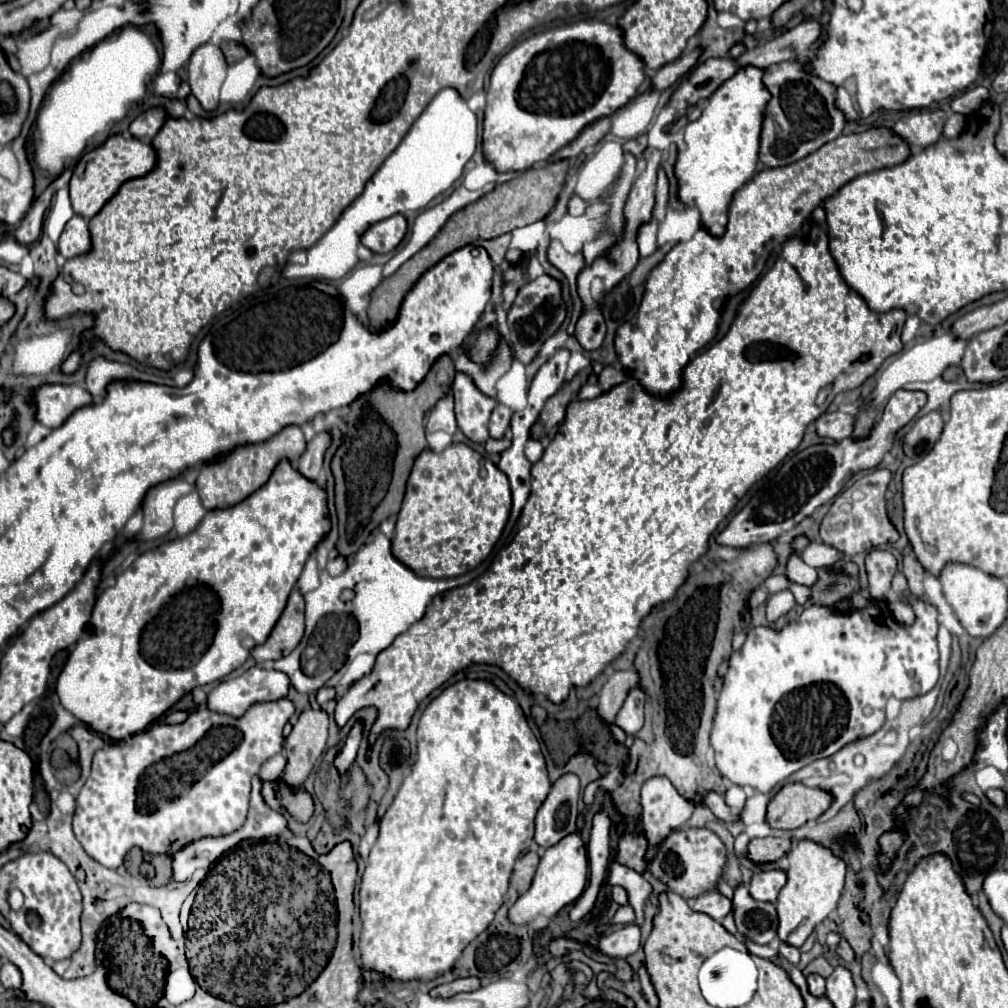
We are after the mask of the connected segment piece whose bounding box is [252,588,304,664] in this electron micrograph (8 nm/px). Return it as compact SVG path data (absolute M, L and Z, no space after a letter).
M298 588L292 590L288 604L282 612L282 616L278 618L276 626L272 628L268 640L260 646L256 646L252 650L252 656L256 658L256 662L264 662L264 660L278 660L288 656L300 642L304 634L304 598L300 594Z

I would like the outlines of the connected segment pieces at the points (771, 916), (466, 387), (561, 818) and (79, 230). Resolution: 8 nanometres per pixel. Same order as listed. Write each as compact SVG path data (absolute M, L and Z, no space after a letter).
M746 886L734 890L734 922L738 934L758 944L770 944L776 938L778 916L772 902L754 900Z
M456 372L456 378L452 382L452 394L458 428L472 442L486 442L488 420L498 402L482 394L472 382L472 378L464 372Z
M576 774L560 776L546 796L544 804L536 814L536 834L534 840L542 846L554 846L560 838L576 830L580 800L580 782Z
M72 216L68 224L64 226L64 232L60 234L58 240L58 252L64 258L74 258L90 250L90 232L88 232L88 222L80 216Z

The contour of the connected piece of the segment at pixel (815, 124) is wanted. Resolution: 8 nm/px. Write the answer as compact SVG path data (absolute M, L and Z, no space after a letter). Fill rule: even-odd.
M796 58L792 62L780 62L764 70L764 86L772 94L764 108L762 134L760 134L760 160L772 168L792 164L826 142L838 138L844 130L844 112L836 106L836 88L816 74L806 70L808 58Z

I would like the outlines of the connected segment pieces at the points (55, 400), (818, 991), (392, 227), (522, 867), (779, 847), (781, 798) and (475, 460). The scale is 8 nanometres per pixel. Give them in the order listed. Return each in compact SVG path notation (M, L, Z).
M46 384L36 392L36 418L48 428L62 426L64 420L78 410L80 406L92 404L92 394L84 386L60 386L60 384Z
M810 974L808 978L808 988L810 988L810 992L814 994L814 996L824 996L824 992L826 992L826 980L820 976L820 974Z
M394 214L386 220L376 222L362 236L362 244L378 254L392 252L406 234L406 218L402 214Z
M526 852L522 858L516 860L514 864L514 872L512 872L512 878L510 878L510 886L518 892L518 894L524 894L530 884L532 884L532 876L536 872L536 866L538 866L538 854L536 852Z
M754 838L748 844L748 858L754 862L776 862L782 856L790 852L790 840L788 838Z
M802 782L786 784L780 788L780 792L772 798L768 804L768 822L772 828L782 828L782 830L794 830L806 824L808 820L816 820L822 812L826 812L832 804L832 794L822 788L808 788Z
M452 444L440 454L426 448L416 458L408 478L406 496L394 528L392 554L418 576L450 578L466 574L492 552L494 544L498 542L506 526L510 506L512 498L510 498L508 478L488 458L480 456L476 450L472 450L466 444Z

